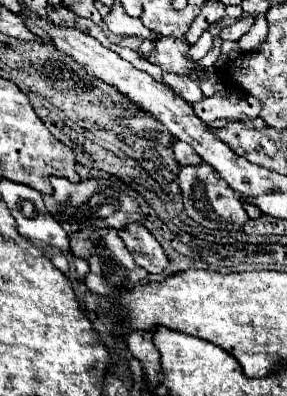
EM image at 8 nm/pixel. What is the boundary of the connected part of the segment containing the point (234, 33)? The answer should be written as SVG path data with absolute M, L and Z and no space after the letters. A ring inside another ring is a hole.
M246 18L246 20L236 20L234 24L230 24L230 26L226 26L222 32L220 32L220 38L222 40L240 40L248 30L250 30L250 26L252 26L252 22L254 22L254 18Z

